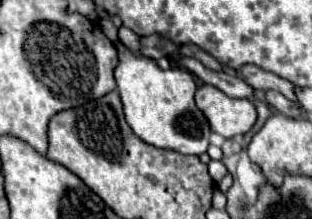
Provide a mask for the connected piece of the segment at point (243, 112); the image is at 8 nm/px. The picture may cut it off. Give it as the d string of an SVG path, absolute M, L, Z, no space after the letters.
M200 87L196 105L206 115L210 129L224 139L244 135L256 123L256 107L248 99L230 99L216 87Z

